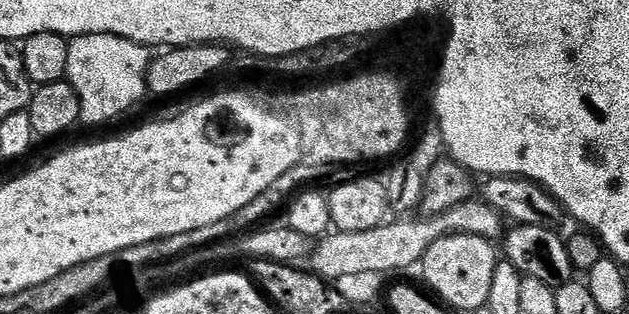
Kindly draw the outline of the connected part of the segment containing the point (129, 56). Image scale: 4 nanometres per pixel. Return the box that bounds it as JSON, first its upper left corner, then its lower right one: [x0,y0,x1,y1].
[68,34,150,126]

